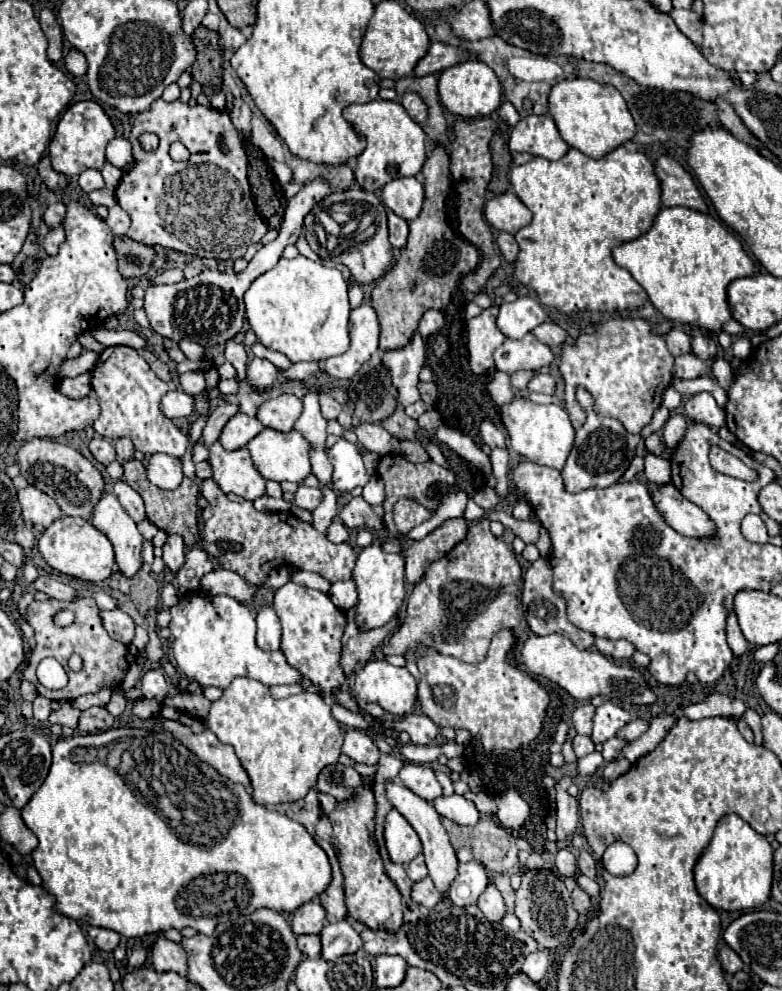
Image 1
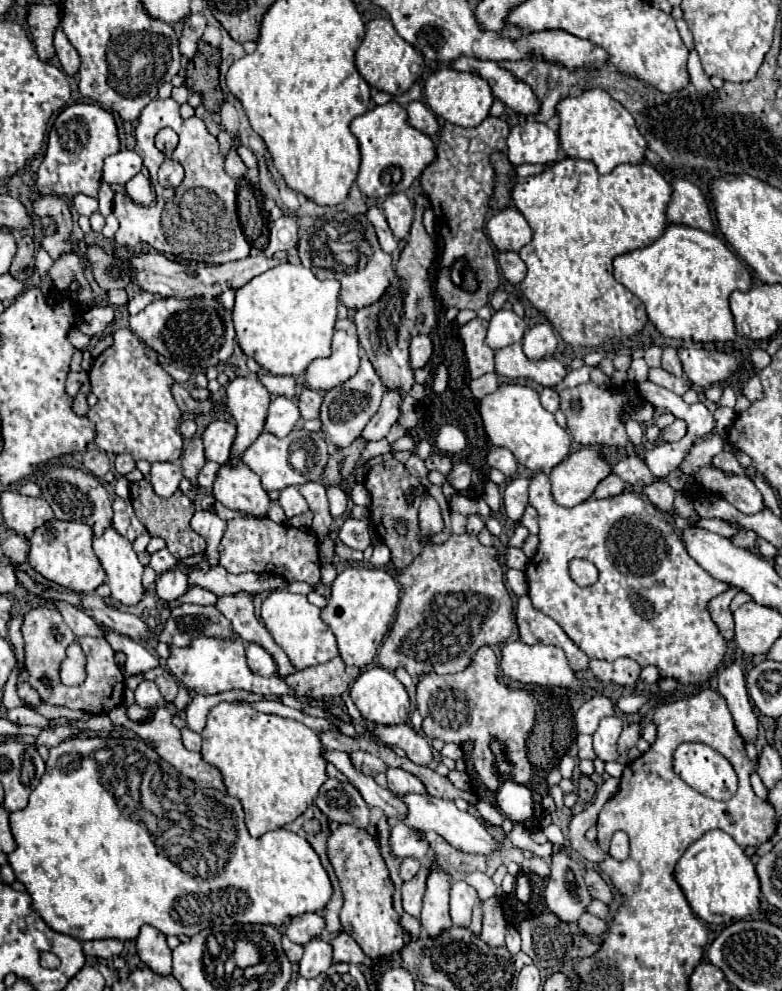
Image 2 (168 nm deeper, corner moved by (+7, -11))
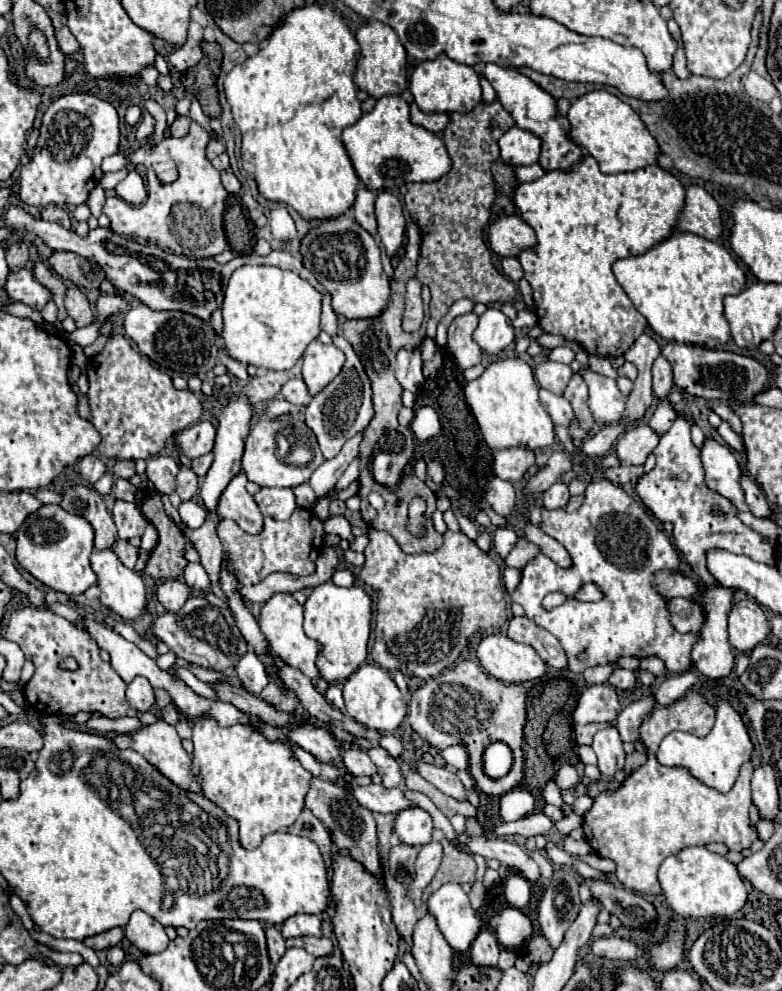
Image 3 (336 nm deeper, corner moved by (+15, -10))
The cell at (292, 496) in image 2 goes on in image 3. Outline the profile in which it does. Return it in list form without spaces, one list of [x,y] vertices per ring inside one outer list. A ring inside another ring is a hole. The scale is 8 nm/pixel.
[[[261,489],[253,499],[261,513],[273,519],[289,519],[297,507],[293,489]]]

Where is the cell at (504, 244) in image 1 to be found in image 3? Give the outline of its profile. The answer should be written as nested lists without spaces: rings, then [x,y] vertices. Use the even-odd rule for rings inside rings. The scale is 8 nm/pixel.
[[[501,257],[501,269],[503,269],[505,277],[509,277],[513,283],[519,283],[519,279],[523,277],[523,269],[521,269],[517,257]]]

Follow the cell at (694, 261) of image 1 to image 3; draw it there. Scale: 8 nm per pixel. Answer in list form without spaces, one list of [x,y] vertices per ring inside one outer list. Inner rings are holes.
[[[675,231],[655,247],[651,247],[647,253],[637,257],[619,259],[613,263],[613,273],[619,285],[629,295],[635,309],[647,319],[649,327],[667,341],[679,341],[679,343],[693,343],[693,345],[707,345],[717,347],[729,341],[729,323],[723,313],[723,297],[737,295],[745,289],[745,273],[737,265],[737,261],[731,257],[731,253],[705,237],[699,237],[695,233],[681,233]]]

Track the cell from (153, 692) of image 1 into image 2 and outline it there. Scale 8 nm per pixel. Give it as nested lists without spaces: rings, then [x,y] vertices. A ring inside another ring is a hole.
[[[143,680],[139,682],[139,686],[135,688],[135,702],[147,710],[155,710],[163,704],[163,698],[161,698],[161,692],[157,690],[155,682],[151,680]]]

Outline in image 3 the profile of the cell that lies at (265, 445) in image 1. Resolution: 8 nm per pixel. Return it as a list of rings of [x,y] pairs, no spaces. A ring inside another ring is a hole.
[[[261,417],[249,431],[245,439],[243,453],[243,471],[249,475],[249,481],[259,487],[297,487],[307,483],[313,475],[313,469],[321,465],[325,457],[317,445],[313,431],[301,421],[269,421]]]

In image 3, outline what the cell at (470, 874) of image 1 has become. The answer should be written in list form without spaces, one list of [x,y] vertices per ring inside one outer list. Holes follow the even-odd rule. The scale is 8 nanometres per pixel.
[[[445,883],[441,885],[427,901],[429,911],[435,915],[441,933],[445,935],[447,943],[455,951],[467,951],[471,941],[483,927],[483,921],[469,905],[467,893],[461,885]]]

